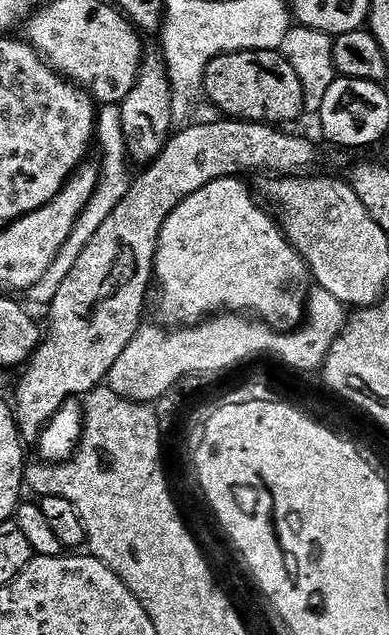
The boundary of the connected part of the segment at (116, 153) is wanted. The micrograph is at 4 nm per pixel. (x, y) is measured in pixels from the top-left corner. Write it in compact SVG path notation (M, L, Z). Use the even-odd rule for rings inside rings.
M105 105L98 110L95 143L98 148L101 146L101 159L99 158L101 179L97 182L95 193L89 204L83 209L75 229L71 229L71 237L67 237L67 245L63 245L63 249L59 249L59 257L55 257L51 269L47 269L45 276L34 287L29 288L28 298L33 298L37 303L52 304L63 277L67 277L67 273L71 273L75 261L79 261L79 253L83 253L83 249L87 249L87 241L91 241L91 237L95 237L99 225L103 225L103 221L107 221L107 217L111 217L111 209L115 209L115 205L119 205L119 201L123 201L123 197L127 197L127 189L133 184L134 176L129 175L131 160L125 149L120 106Z

